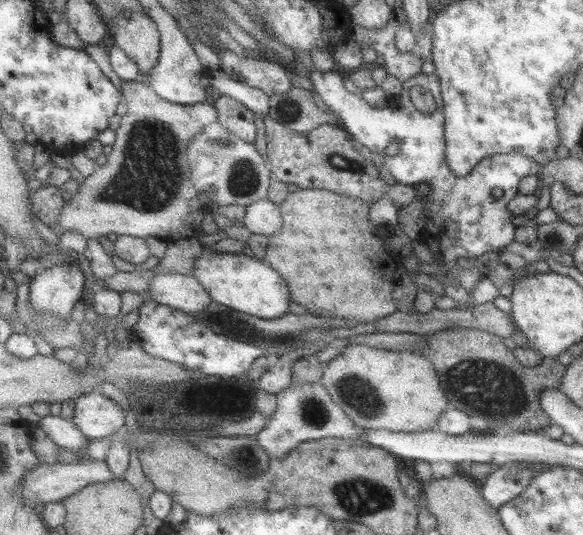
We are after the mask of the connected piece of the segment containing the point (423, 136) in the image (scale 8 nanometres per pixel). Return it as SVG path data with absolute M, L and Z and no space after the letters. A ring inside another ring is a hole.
M335 70L324 74L318 73L317 75L310 72L310 80L313 81L313 92L316 92L320 96L320 100L326 104L329 112L333 112L333 114L341 118L342 124L340 126L348 134L353 136L353 140L356 143L365 147L367 153L382 155L388 143L392 140L396 141L398 144L398 154L392 156L385 155L382 160L387 179L405 185L414 185L419 182L428 183L430 187L428 192L429 208L424 212L425 228L422 231L422 238L432 256L434 256L432 264L436 266L448 266L448 270L450 270L446 276L438 275L437 280L440 283L458 284L460 288L464 288L469 292L470 289L476 286L476 282L485 276L481 272L478 272L472 265L468 268L457 266L455 263L456 257L464 257L471 262L472 259L485 252L500 251L502 247L505 247L515 238L515 226L511 223L512 214L506 210L505 206L513 196L518 194L516 187L518 186L518 180L522 176L538 175L538 170L541 168L539 164L523 154L502 153L488 156L483 162L476 163L471 168L471 171L464 176L456 176L455 173L450 171L448 165L446 165L444 153L443 100L441 99L440 83L438 83L438 78L434 74L419 73L412 76L409 80L404 80L401 83L399 96L389 95L386 100L387 105L384 108L372 108L362 99L359 92L352 93L344 89L342 85L344 80L338 76ZM409 86L422 86L422 88L427 88L431 92L436 105L432 113L420 113L420 110L416 110L416 106L413 106L409 100ZM494 188L503 190L501 197L495 198L492 195Z

